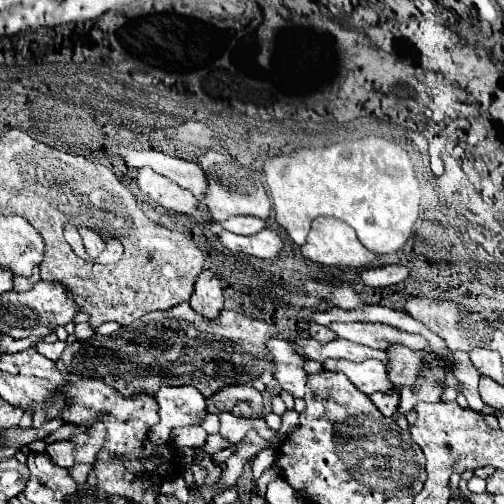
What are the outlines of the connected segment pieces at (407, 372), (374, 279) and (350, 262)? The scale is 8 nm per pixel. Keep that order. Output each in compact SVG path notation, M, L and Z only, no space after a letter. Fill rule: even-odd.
M393 344L385 350L389 354L389 380L396 386L413 386L417 380L417 370L433 360L429 352L415 352L401 344Z
M387 264L387 266L377 266L377 268L369 268L361 272L361 280L365 286L371 288L383 288L383 286L391 286L397 284L401 280L405 280L409 274L409 270L401 264Z
M329 216L313 220L307 242L301 246L301 254L325 266L361 268L373 262L373 252L361 246L355 230Z

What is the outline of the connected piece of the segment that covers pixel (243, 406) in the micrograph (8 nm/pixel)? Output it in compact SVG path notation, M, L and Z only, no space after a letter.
M237 402L233 408L227 408L227 412L237 418L253 418L253 410L251 410L249 402Z

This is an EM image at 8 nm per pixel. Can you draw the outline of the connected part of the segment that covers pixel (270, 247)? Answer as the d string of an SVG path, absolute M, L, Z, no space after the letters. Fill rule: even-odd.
M265 228L253 236L239 236L239 234L221 230L217 234L217 238L227 250L231 250L235 254L249 254L255 258L275 258L283 248L281 236L269 228Z

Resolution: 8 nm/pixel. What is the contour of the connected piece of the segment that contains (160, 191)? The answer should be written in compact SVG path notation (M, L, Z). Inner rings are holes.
M139 172L139 190L157 204L179 214L193 214L199 206L197 198L157 172Z

